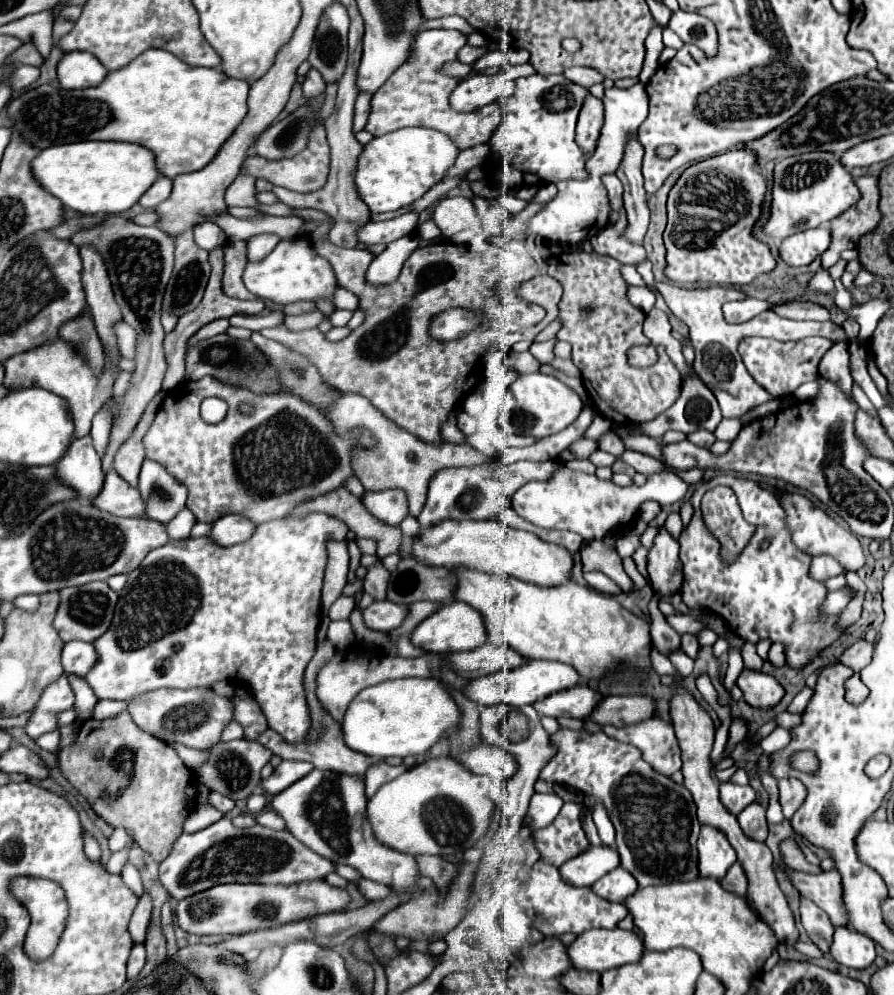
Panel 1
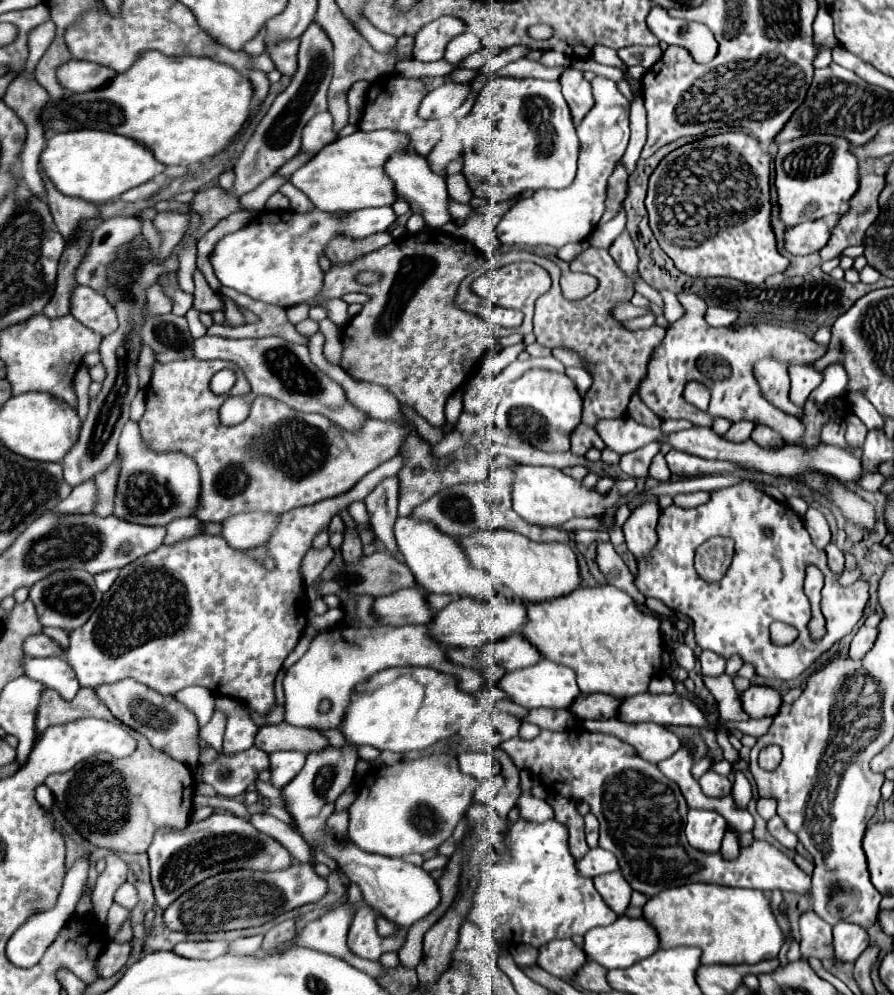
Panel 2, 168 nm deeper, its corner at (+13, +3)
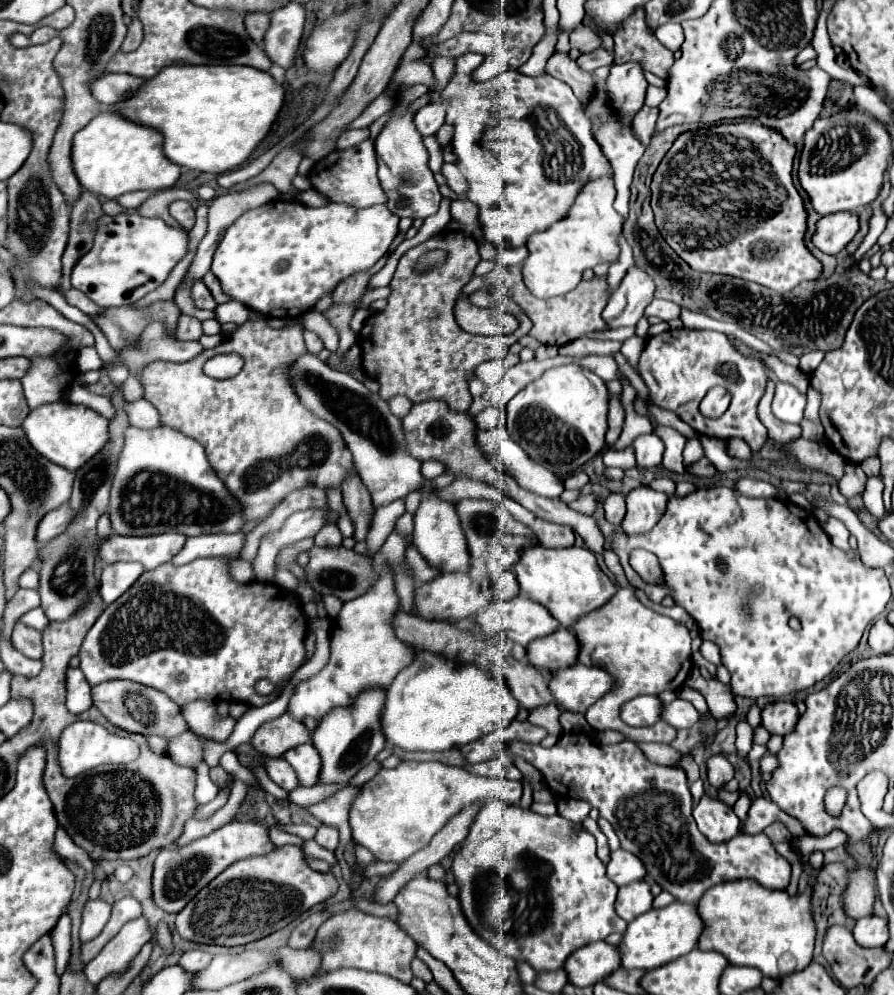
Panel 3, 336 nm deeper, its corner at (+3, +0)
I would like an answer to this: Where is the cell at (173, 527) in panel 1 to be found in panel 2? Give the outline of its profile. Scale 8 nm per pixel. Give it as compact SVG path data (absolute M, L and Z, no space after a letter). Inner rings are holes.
M189 516L189 518L177 518L177 520L169 522L165 526L165 530L167 530L165 542L173 544L175 540L183 540L187 536L195 536L199 532L199 524L201 522L197 518L193 518L193 516Z

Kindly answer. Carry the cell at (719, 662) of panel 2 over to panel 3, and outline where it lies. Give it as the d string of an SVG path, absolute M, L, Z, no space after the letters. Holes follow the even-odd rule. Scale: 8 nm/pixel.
M703 641L703 645L701 645L701 655L703 655L707 661L711 661L711 663L715 663L715 665L721 665L719 647L717 647L715 643L711 643L711 641Z

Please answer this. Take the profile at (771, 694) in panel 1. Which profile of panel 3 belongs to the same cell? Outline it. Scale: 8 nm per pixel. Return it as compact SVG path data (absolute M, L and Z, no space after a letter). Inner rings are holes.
M779 701L779 703L769 703L761 711L761 725L771 733L771 735L787 735L795 729L799 721L797 707L789 701Z

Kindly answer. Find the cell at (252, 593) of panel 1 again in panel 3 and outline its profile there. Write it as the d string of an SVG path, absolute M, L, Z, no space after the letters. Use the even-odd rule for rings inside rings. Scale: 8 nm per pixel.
M229 557L195 559L181 567L163 563L153 571L145 571L131 591L101 613L79 649L79 669L89 685L109 679L131 679L165 693L181 709L197 699L213 703L241 701L263 707L279 697L283 683L305 663L307 621L303 605L299 603L297 607L291 591L273 587L271 583L233 581L229 575ZM259 679L269 679L275 691L267 697L257 695L255 683Z

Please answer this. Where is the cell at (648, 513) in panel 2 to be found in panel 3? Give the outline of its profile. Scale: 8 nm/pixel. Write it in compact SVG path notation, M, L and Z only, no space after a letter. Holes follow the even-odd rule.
M641 485L627 495L627 513L623 517L625 533L643 533L649 531L663 515L667 505L667 495L651 489L649 485Z

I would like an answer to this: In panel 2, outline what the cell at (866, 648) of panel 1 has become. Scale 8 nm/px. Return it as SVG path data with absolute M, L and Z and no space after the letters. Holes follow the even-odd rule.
M861 626L851 642L851 650L849 650L849 656L853 660L859 660L863 658L871 648L873 648L873 640L877 638L877 628L867 628L867 626Z

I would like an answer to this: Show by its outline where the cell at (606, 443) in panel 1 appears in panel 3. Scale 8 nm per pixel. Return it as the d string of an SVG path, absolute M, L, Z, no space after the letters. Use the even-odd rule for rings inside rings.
M633 447L625 449L607 449L603 453L605 467L621 467L621 469L633 469L635 467L635 451Z

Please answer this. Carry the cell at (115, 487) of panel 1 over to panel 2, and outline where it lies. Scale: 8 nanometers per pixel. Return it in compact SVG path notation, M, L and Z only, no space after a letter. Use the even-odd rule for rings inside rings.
M87 480L85 484L79 484L73 488L73 492L57 504L57 512L81 512L81 514L91 514L93 508L97 506L97 486L93 480Z

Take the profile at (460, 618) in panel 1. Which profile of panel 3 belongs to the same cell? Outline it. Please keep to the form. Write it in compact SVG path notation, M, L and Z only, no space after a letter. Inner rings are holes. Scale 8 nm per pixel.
M523 595L515 597L515 599L509 599L509 601L495 601L487 607L487 611L483 613L477 613L473 617L473 625L479 627L479 631L483 635L495 635L495 633L501 633L505 631L505 635L513 641L513 643L519 643L523 647L527 647L531 641L535 639L541 639L541 637L547 637L551 633L555 633L561 625L559 621L537 601L531 601Z

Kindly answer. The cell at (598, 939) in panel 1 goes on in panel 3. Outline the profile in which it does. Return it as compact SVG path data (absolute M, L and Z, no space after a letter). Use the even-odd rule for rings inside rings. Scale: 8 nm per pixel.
M673 901L667 907L651 909L637 917L633 923L629 923L621 949L621 961L625 969L657 969L661 965L667 965L681 955L695 949L699 935L703 933L703 919L697 911L697 905L679 903Z

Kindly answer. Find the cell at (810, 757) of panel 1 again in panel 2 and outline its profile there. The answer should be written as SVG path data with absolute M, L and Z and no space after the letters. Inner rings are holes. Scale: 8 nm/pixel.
M767 746L759 754L759 766L763 770L775 770L781 762L781 748L779 746Z

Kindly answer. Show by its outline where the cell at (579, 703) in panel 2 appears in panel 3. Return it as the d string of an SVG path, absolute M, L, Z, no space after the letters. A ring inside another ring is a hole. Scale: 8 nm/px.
M659 697L631 699L629 703L623 705L623 721L633 727L653 725L661 721L661 711L663 711L663 703L659 701Z

